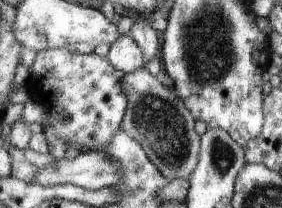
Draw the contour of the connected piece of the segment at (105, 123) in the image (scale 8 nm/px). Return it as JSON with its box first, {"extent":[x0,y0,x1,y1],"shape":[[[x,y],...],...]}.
{"extent":[27,47,128,153],"shape":[[[67,47],[66,48],[52,48],[49,50],[42,50],[39,51],[36,54],[36,59],[34,61],[34,63],[32,63],[32,65],[29,68],[29,84],[27,85],[28,88],[28,92],[30,93],[30,99],[38,101],[39,103],[41,103],[43,105],[43,108],[45,109],[45,113],[46,113],[46,120],[43,123],[43,131],[42,133],[44,134],[44,128],[47,128],[48,130],[51,130],[54,134],[57,135],[58,138],[62,138],[64,140],[64,143],[67,145],[67,147],[69,145],[72,145],[72,147],[75,147],[76,149],[79,149],[81,151],[81,153],[84,152],[97,152],[98,150],[104,150],[105,147],[111,142],[112,136],[116,133],[119,132],[121,130],[121,123],[128,105],[128,98],[124,95],[124,90],[123,90],[123,77],[125,76],[125,73],[123,71],[120,71],[119,69],[116,69],[109,61],[107,56],[98,56],[98,54],[92,53],[92,54],[81,54],[78,52],[74,52],[72,50],[69,50]]]}

